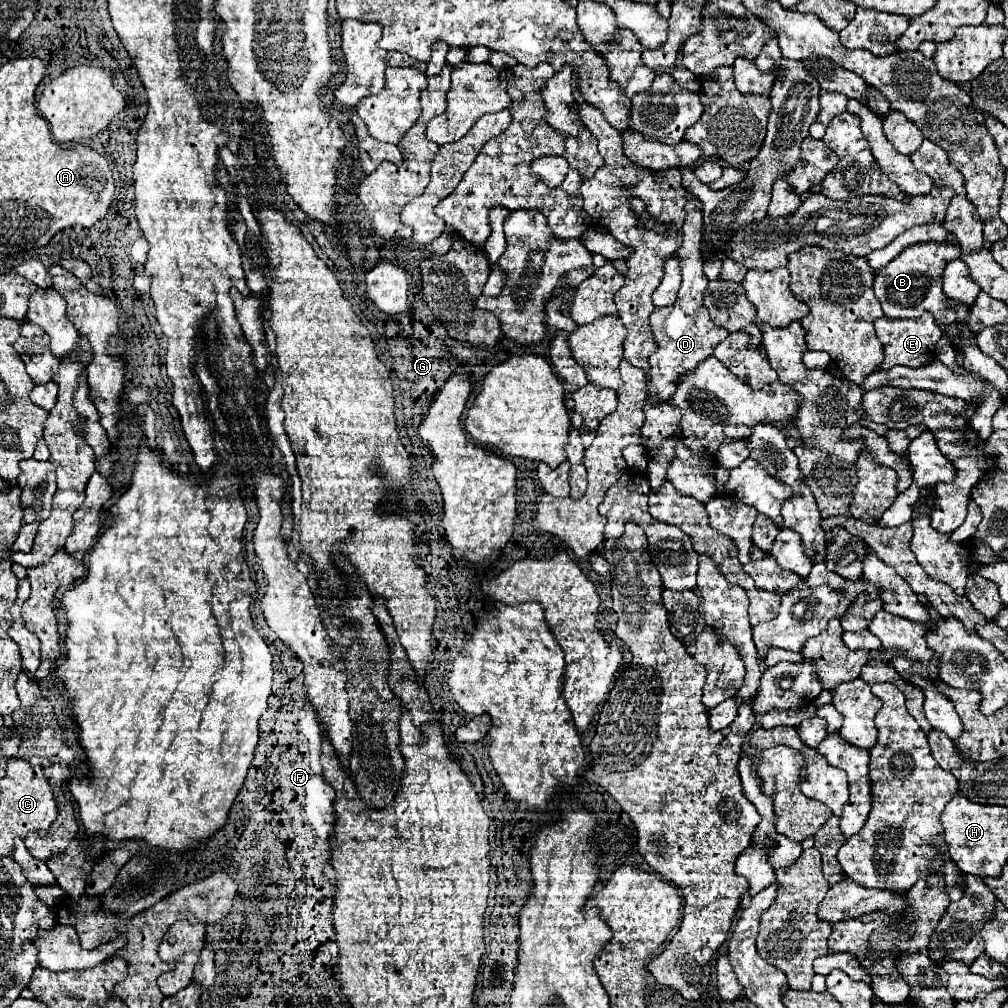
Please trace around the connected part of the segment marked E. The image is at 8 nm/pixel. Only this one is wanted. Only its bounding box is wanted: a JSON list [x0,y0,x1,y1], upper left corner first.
[874,313,942,369]

